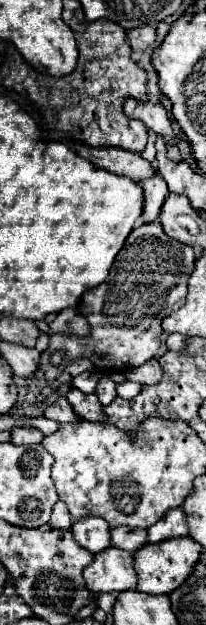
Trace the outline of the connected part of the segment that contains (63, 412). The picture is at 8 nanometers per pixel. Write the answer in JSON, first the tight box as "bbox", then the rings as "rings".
{"bbox":[44,396,80,424],"rings":[[[64,396],[56,398],[54,402],[50,402],[50,404],[46,406],[44,418],[56,420],[56,422],[60,422],[60,424],[64,424],[64,422],[78,422],[78,420],[80,420],[80,418],[74,414],[74,410],[70,408],[70,404],[68,404],[68,400],[66,400]]]}

